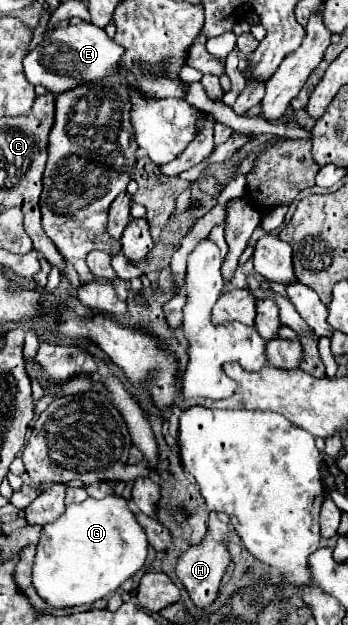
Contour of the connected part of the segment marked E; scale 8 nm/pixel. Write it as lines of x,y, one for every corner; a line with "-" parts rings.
87,21
79,25
67,25
53,29
25,59
25,75
31,85
43,85
51,93
63,93
77,85
83,85
93,79
101,79
117,73
123,47
107,37
103,29
89,25

